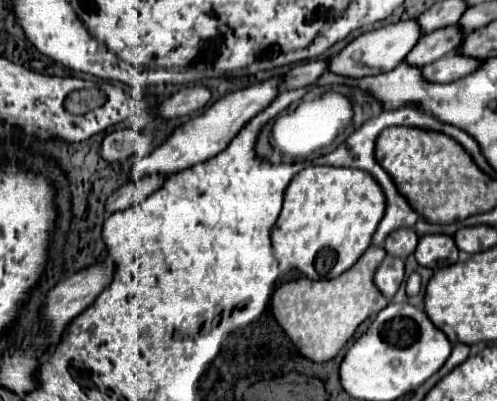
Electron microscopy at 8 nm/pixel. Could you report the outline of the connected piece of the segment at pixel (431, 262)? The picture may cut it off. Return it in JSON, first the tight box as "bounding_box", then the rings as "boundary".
{"bounding_box":[415,234,459,270],"boundary":[[[427,234],[419,238],[419,246],[415,250],[415,258],[421,266],[439,270],[457,262],[459,250],[451,236],[447,234]]]}

